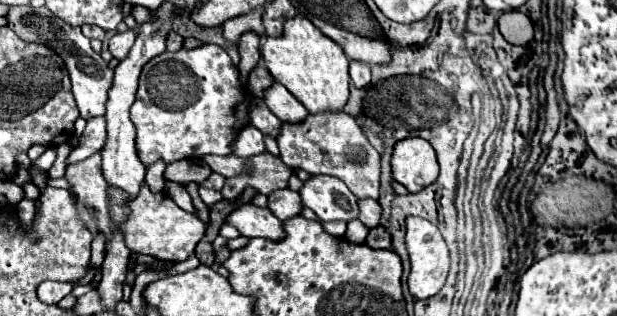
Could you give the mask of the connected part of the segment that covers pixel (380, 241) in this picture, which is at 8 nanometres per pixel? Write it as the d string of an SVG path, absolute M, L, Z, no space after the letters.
M377 226L369 232L367 236L367 242L365 242L369 248L391 248L391 234L383 228L383 226Z

